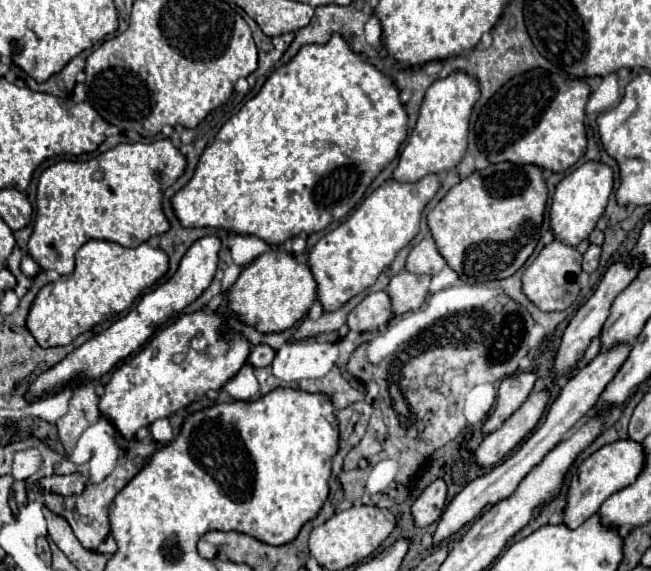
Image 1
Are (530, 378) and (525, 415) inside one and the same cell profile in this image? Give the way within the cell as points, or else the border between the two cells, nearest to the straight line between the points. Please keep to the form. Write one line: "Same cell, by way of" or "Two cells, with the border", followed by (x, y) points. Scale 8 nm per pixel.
Two cells, with the border (486, 434), (500, 429), (503, 423), (521, 407), (529, 398), (529, 395), (536, 389)

